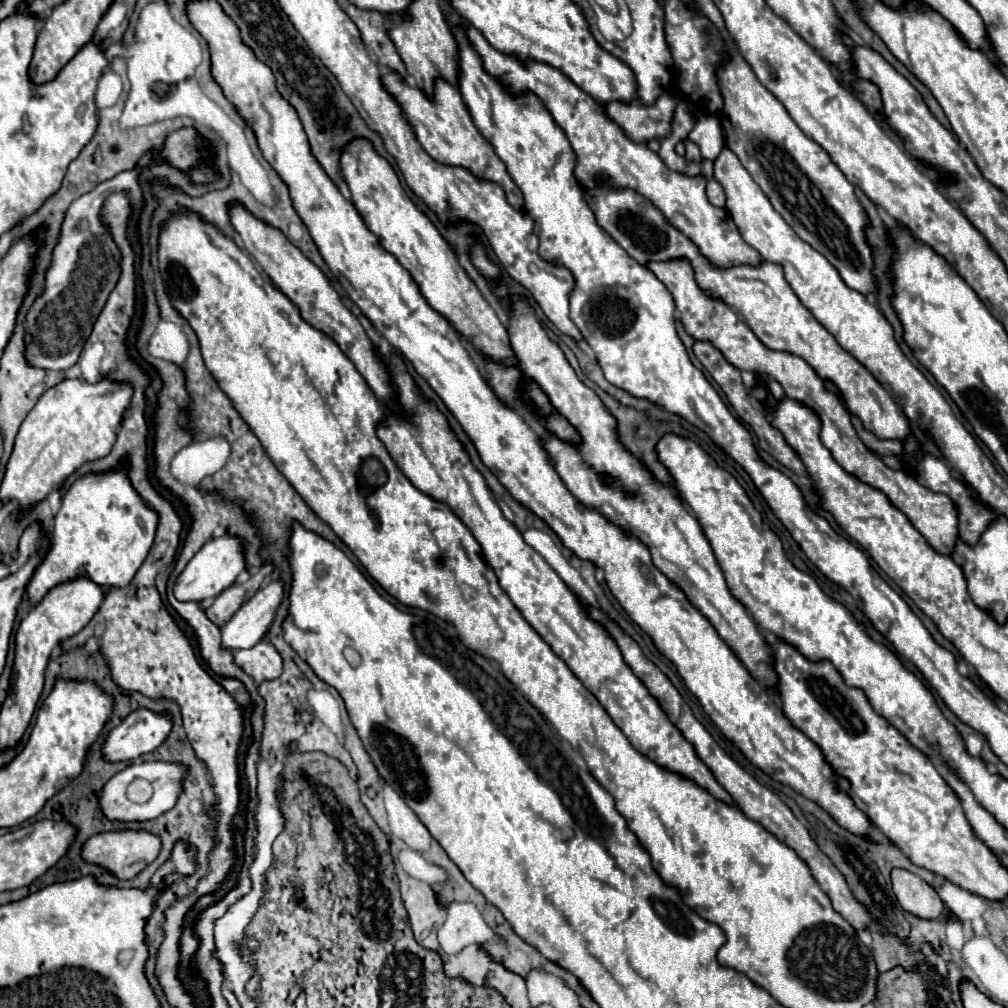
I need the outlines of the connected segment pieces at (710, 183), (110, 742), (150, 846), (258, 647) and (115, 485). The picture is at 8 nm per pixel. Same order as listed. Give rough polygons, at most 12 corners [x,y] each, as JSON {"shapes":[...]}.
{"shapes":[[[707,180],[707,198],[717,208],[725,206],[725,192],[717,180]],[[139,708],[101,744],[103,760],[153,752],[171,718]],[[139,830],[91,836],[81,858],[131,880],[161,850]],[[261,640],[233,652],[233,662],[257,684],[283,672],[275,646]],[[125,466],[79,478],[25,598],[85,574],[125,588],[157,514]]]}

